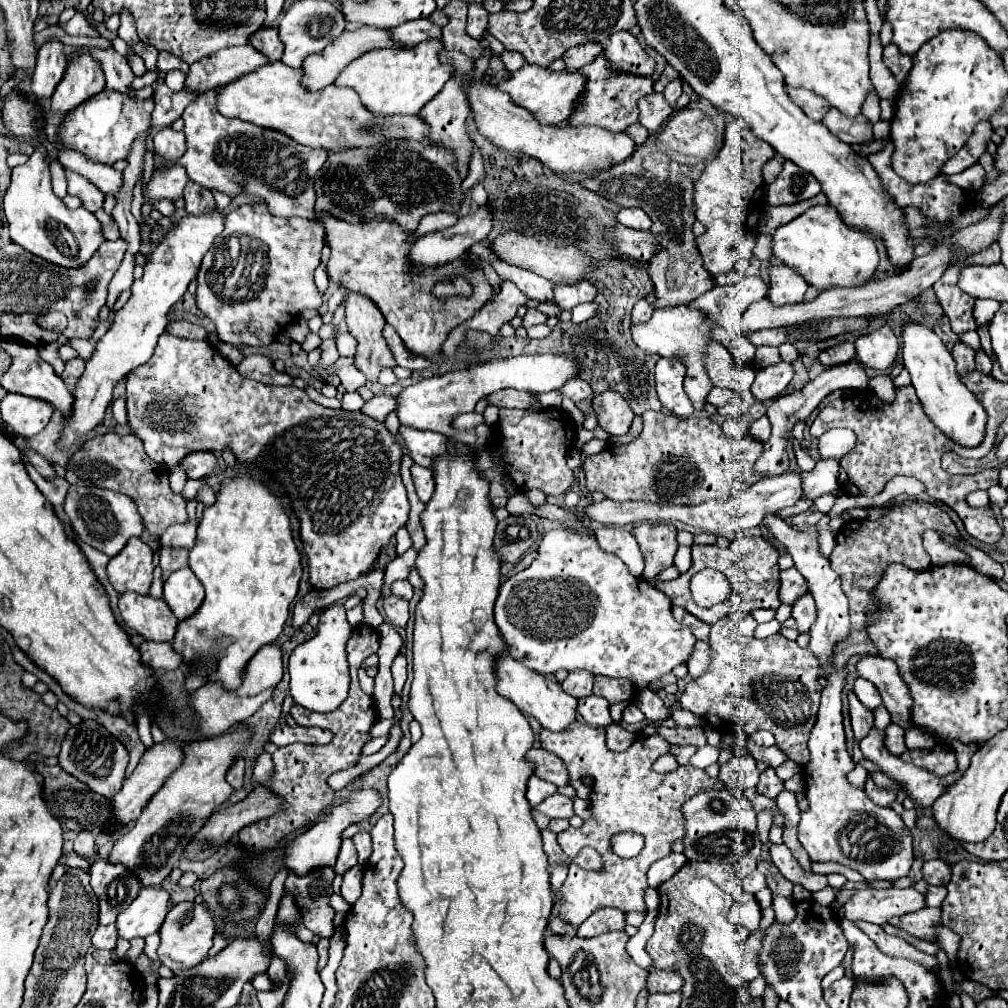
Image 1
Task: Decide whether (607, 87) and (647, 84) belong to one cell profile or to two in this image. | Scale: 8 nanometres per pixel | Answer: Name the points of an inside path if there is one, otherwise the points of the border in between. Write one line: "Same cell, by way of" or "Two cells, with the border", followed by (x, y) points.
Same cell, by way of (627, 81)

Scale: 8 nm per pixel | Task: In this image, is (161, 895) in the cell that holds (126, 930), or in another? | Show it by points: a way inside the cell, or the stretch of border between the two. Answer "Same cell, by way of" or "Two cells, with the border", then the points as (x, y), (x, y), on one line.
Same cell, by way of (140, 919)

